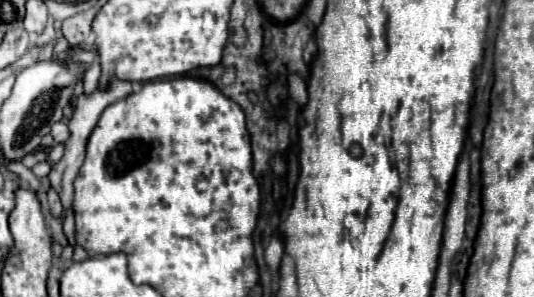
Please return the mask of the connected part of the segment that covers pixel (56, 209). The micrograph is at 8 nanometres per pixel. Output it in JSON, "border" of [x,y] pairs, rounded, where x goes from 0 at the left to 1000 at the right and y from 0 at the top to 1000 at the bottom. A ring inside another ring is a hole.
{"border":[[[92,636],[88,657],[92,657],[92,704],[96,704],[96,724],[99,724],[99,731],[114,731],[114,724],[118,724],[118,690],[114,690],[114,670],[110,670],[107,643],[103,643],[103,636]]]}

